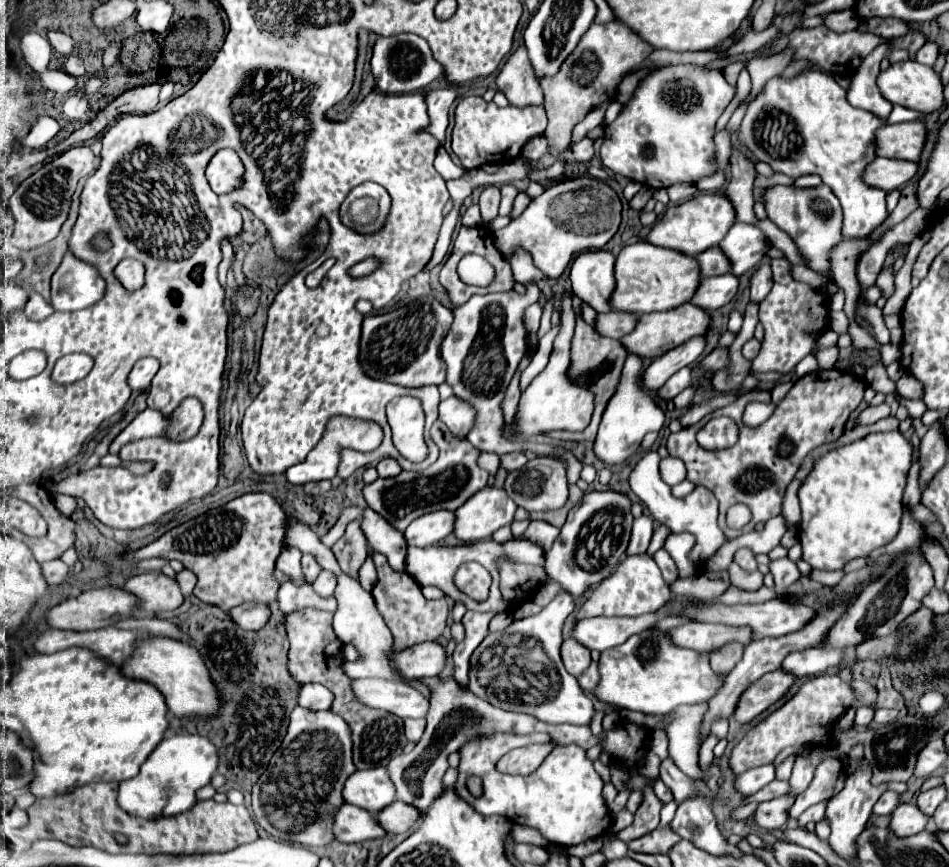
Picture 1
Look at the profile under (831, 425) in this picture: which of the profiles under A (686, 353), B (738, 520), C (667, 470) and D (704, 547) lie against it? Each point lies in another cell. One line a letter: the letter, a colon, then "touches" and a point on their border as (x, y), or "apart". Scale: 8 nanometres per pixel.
A: apart
B: touches (743, 525)
C: touches (681, 462)
D: touches (717, 508)

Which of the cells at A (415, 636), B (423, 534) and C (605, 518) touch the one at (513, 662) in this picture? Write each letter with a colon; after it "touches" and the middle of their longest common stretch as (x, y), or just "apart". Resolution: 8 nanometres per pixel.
A: apart
B: apart
C: touches (568, 594)

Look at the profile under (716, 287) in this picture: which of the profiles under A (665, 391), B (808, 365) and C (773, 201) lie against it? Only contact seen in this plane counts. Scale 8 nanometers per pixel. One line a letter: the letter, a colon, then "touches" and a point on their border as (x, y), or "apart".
A: apart
B: apart
C: apart

